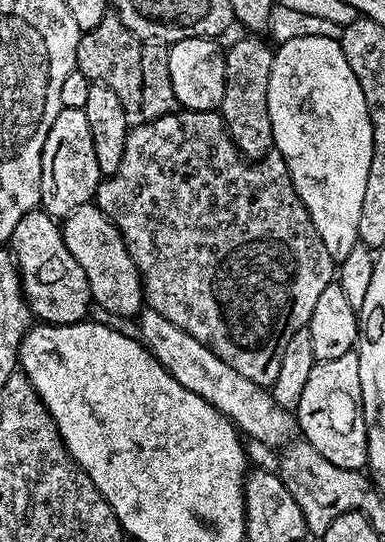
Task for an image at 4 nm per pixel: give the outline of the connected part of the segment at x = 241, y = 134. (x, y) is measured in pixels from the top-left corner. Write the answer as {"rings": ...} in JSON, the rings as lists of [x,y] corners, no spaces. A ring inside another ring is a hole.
{"rings":[[[262,37],[238,39],[224,51],[226,76],[224,97],[220,114],[226,122],[226,132],[238,147],[238,152],[251,161],[263,159],[274,147],[272,120],[268,109],[269,75],[272,73],[274,51],[271,44]]]}

